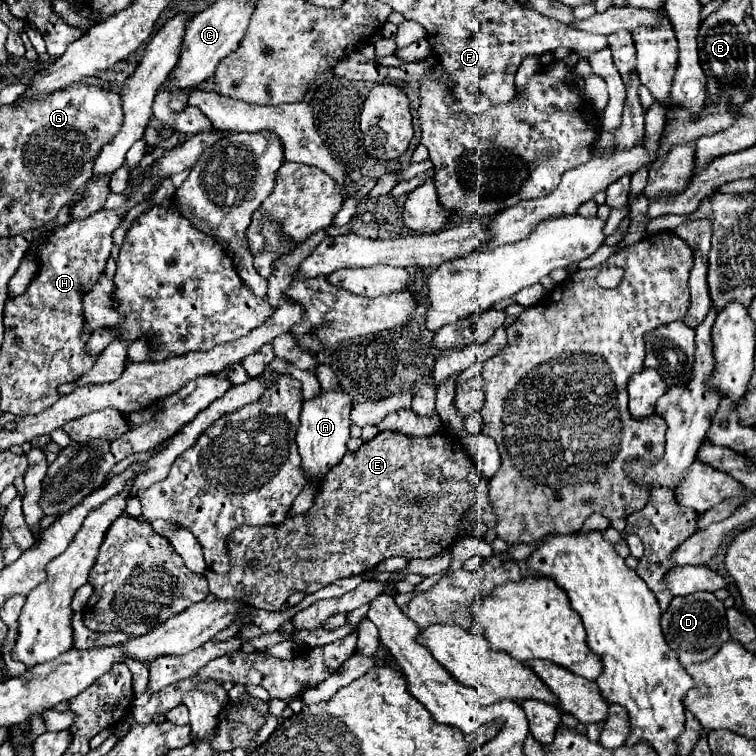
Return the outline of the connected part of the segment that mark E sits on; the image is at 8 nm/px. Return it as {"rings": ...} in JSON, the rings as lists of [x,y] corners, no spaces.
{"rings":[[[442,429],[434,435],[428,437],[412,437],[412,435],[404,435],[400,431],[382,431],[378,433],[374,439],[362,443],[362,447],[356,453],[346,453],[342,457],[342,461],[332,467],[322,481],[322,487],[316,495],[314,505],[302,513],[302,515],[294,515],[290,519],[286,519],[280,525],[272,525],[272,527],[238,527],[230,533],[228,537],[228,555],[232,559],[230,569],[224,575],[214,575],[214,573],[206,573],[208,585],[210,585],[210,593],[216,595],[218,599],[244,599],[246,603],[250,603],[256,609],[264,609],[264,611],[274,611],[278,613],[280,607],[286,603],[286,599],[292,595],[292,591],[304,591],[306,595],[316,593],[318,589],[334,583],[336,579],[342,577],[350,577],[350,575],[362,575],[366,571],[372,571],[380,561],[392,557],[392,555],[400,555],[406,559],[430,559],[436,557],[444,551],[450,551],[450,547],[456,543],[458,537],[462,537],[464,533],[464,515],[468,511],[468,507],[474,503],[474,487],[480,481],[480,473],[476,471],[476,467],[472,467],[472,459],[468,459],[468,453],[464,451],[464,445],[458,441],[458,437],[454,433],[450,433],[448,429]]]}

